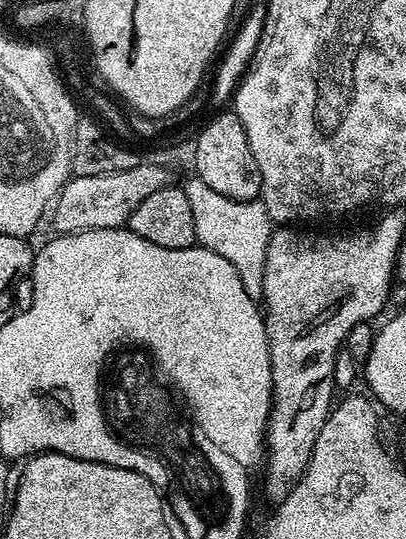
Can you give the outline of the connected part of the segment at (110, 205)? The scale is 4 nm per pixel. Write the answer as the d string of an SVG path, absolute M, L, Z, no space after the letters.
M140 162L131 170L120 173L97 174L96 177L72 175L55 197L49 212L51 224L56 228L54 231L66 234L124 227L133 210L137 210L137 206L141 206L149 194L157 194L157 190L168 187L167 174L169 172L166 167L152 162Z

